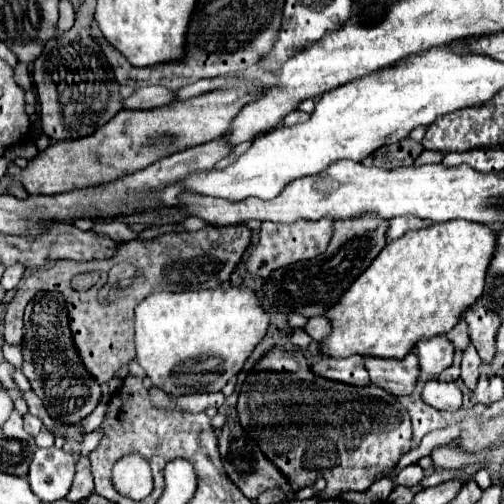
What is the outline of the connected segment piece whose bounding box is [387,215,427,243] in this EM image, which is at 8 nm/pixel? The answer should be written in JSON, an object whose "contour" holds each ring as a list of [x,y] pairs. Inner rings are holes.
{"contour":[[[411,215],[399,217],[399,219],[391,219],[391,221],[389,221],[389,229],[387,229],[387,243],[403,237],[403,235],[405,235],[407,231],[411,231],[411,229],[421,229],[421,227],[425,227],[425,225],[427,225],[427,221],[415,219],[415,217],[411,217]]]}

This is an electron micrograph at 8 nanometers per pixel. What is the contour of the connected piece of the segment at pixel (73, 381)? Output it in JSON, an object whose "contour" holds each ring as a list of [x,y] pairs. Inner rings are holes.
{"contour":[[[37,293],[25,307],[25,337],[21,343],[23,365],[21,371],[29,379],[33,391],[43,399],[49,415],[59,423],[75,423],[87,417],[101,399],[99,381],[85,369],[75,347],[69,313],[63,293]]]}

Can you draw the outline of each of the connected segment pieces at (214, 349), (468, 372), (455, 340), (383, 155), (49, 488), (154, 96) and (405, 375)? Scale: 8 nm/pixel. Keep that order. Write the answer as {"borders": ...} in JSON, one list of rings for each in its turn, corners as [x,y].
{"borders":[[[[217,287],[203,291],[157,291],[145,297],[135,307],[135,361],[145,369],[155,387],[173,395],[215,393],[221,391],[229,379],[233,379],[249,353],[261,341],[269,327],[269,315],[259,307],[253,291],[245,287]]],[[[469,345],[469,347],[463,351],[463,357],[461,357],[461,379],[465,381],[465,385],[467,385],[471,391],[475,389],[475,383],[477,383],[477,379],[479,379],[479,363],[481,363],[481,359],[479,359],[475,347]]],[[[459,319],[457,327],[451,329],[445,337],[453,343],[453,347],[459,347],[459,349],[465,349],[465,347],[471,343],[471,341],[469,341],[469,335],[467,335],[467,323],[465,323],[463,319]]],[[[403,139],[395,145],[387,145],[387,147],[381,147],[377,151],[373,151],[363,163],[365,165],[375,165],[375,167],[381,167],[381,169],[397,169],[397,167],[403,167],[403,165],[413,165],[415,159],[419,157],[419,153],[423,151],[423,145],[421,143],[415,143],[413,139]]],[[[49,447],[37,449],[29,467],[31,491],[43,501],[59,501],[67,495],[75,475],[75,459],[71,453]]],[[[141,87],[131,97],[123,99],[125,109],[151,109],[153,105],[167,105],[173,101],[173,91],[165,87]]],[[[413,351],[403,359],[367,357],[365,369],[371,381],[385,391],[391,391],[391,395],[409,395],[419,377],[419,361]]]]}

